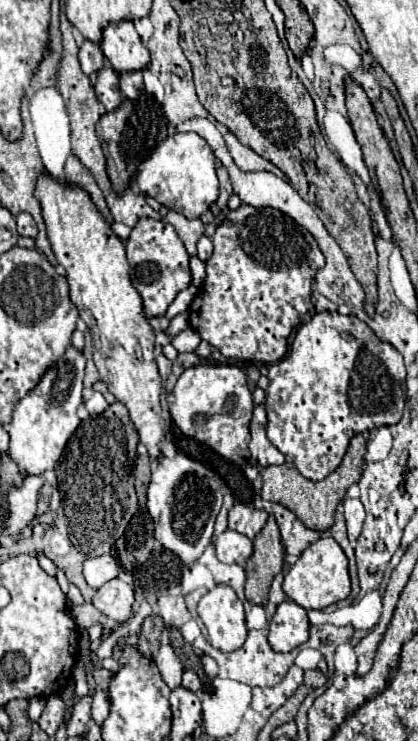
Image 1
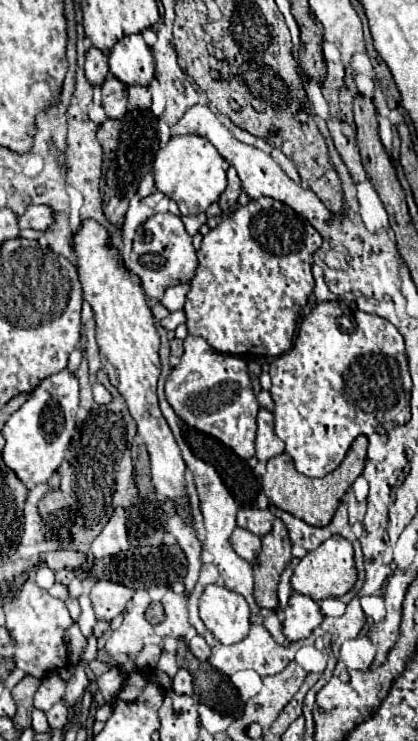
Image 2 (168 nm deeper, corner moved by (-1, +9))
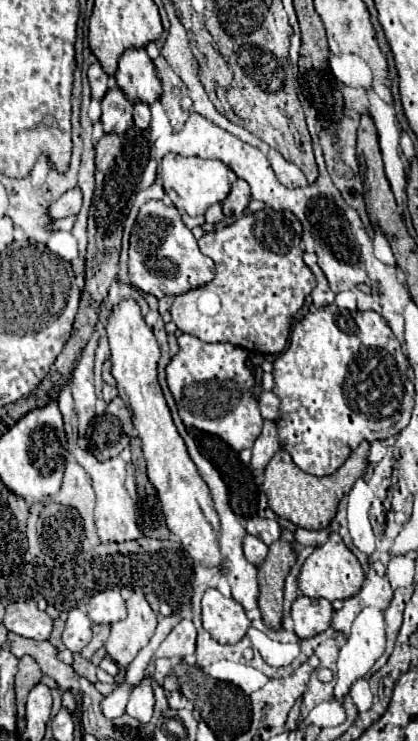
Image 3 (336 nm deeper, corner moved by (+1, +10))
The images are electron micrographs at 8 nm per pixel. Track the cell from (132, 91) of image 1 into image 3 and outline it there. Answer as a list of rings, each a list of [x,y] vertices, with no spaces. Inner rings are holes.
[[[143,101],[133,103],[133,119],[135,119],[135,125],[137,125],[139,129],[147,129],[147,127],[149,127],[149,121],[151,121],[149,105],[143,103]]]

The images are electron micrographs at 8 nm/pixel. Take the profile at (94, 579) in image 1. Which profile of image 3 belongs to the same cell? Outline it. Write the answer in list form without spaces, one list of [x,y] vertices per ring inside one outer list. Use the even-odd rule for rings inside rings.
[[[69,383],[61,389],[59,393],[59,407],[61,407],[61,413],[65,417],[65,429],[67,429],[67,437],[69,437],[69,449],[71,453],[75,455],[77,461],[83,465],[91,479],[93,479],[93,489],[97,493],[97,507],[95,507],[95,529],[97,529],[97,535],[103,543],[107,541],[131,541],[131,539],[139,539],[139,529],[137,529],[137,515],[135,515],[135,505],[133,501],[129,499],[125,487],[123,487],[123,481],[125,481],[125,461],[121,457],[115,457],[111,461],[105,461],[105,463],[99,463],[97,459],[89,452],[81,447],[75,447],[71,443],[71,425],[69,425],[69,413],[73,409],[73,397],[71,397],[71,387]]]

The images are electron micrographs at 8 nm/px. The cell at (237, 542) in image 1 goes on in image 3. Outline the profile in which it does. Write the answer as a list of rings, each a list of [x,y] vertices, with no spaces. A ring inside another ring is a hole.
[[[245,535],[245,541],[243,541],[243,553],[247,557],[249,563],[253,565],[261,565],[265,555],[267,555],[267,545],[259,539],[259,537],[253,537],[253,535]]]

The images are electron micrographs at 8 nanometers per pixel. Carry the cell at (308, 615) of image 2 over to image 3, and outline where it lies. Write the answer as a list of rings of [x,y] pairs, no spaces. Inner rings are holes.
[[[299,595],[291,605],[291,617],[295,621],[295,635],[301,639],[313,637],[331,625],[333,607],[327,599],[309,599]]]

